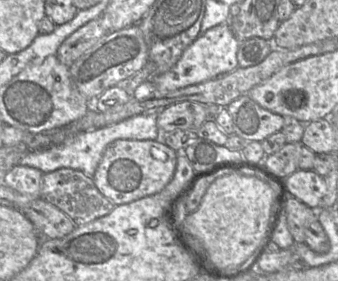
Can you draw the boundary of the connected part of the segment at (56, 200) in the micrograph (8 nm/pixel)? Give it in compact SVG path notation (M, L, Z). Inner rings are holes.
M60 168L42 175L40 197L65 213L76 226L90 223L111 213L114 203L103 196L92 178L79 170Z

